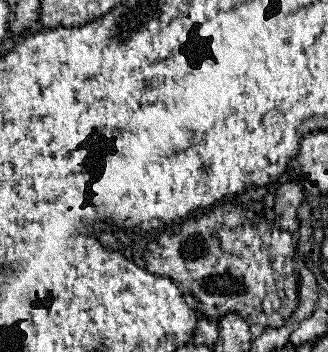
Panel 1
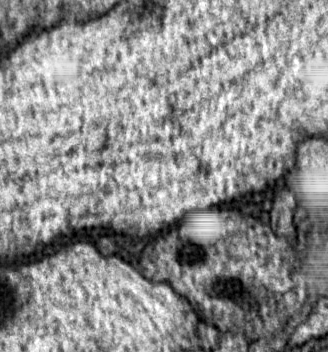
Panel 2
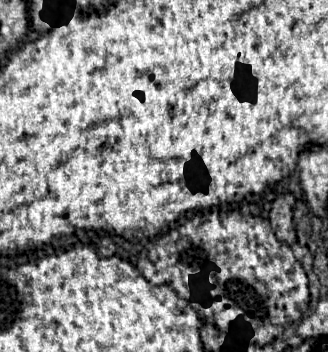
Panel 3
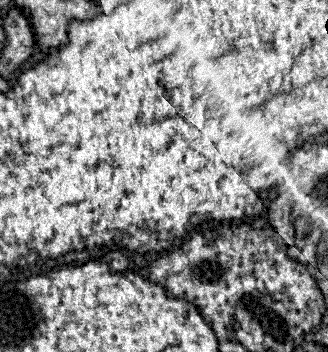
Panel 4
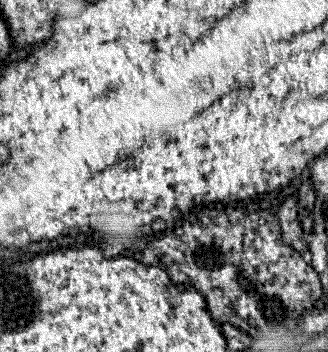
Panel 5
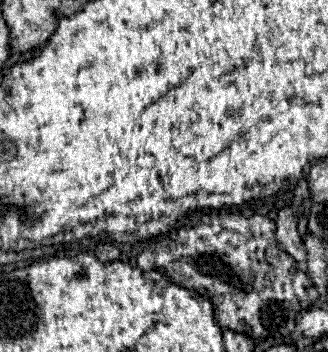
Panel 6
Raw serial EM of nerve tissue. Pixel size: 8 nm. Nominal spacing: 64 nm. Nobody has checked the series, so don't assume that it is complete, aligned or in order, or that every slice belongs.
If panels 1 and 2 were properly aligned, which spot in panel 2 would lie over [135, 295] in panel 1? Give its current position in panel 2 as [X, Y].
[132, 298]

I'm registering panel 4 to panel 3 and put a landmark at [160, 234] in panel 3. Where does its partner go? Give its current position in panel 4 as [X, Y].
[171, 247]

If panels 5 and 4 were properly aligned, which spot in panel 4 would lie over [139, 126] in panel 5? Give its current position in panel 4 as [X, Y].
[148, 146]

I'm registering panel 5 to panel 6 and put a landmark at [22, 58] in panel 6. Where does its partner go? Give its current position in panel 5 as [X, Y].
[17, 62]

